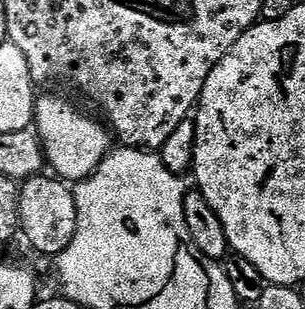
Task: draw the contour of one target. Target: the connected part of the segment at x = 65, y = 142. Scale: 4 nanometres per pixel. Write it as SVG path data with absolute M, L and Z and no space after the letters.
M41 95L37 99L34 130L44 144L47 167L59 179L65 182L84 180L94 170L98 170L100 163L113 151L113 133L97 120L91 120L86 113L79 112L70 101L63 100L60 96Z

